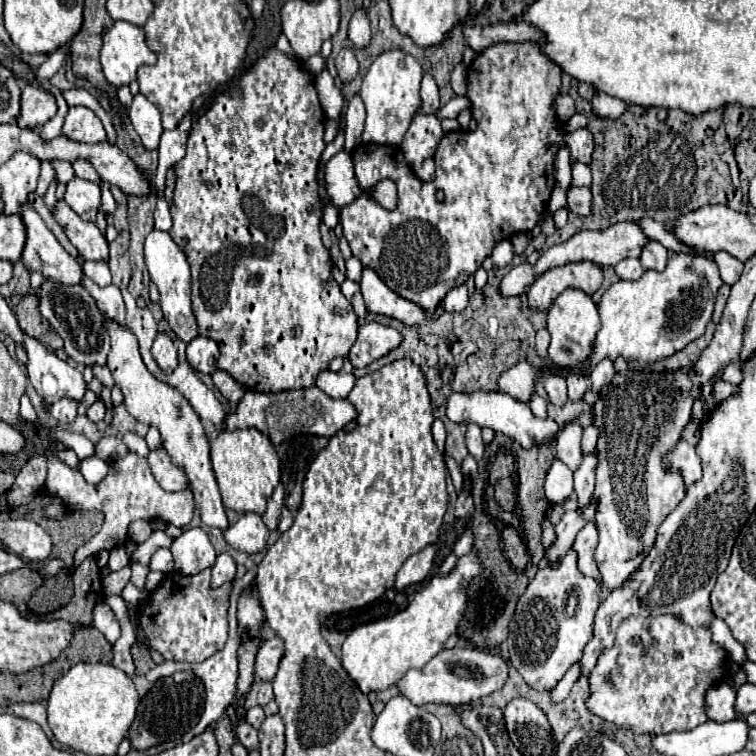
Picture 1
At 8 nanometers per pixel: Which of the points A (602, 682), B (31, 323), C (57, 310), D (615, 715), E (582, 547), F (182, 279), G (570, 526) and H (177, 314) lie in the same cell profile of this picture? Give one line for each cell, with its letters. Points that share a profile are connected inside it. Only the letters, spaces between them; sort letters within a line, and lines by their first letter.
A D
B
C
E
F H
G

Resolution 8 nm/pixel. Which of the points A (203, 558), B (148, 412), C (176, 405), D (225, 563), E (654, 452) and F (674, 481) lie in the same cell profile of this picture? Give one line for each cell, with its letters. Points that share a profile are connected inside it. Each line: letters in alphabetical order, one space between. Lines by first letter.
A
B C
D
E F

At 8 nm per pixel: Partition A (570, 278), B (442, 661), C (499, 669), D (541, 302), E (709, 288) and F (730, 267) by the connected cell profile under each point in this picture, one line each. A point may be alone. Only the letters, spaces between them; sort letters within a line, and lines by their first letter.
A D
B C
E
F

